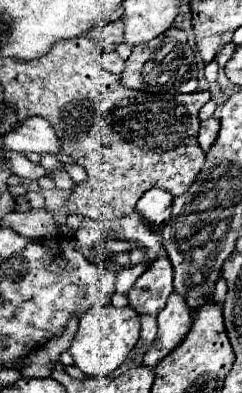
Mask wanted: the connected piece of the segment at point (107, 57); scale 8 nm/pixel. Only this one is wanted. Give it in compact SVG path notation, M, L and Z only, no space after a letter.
M105 52L101 56L101 66L113 74L121 74L125 68L125 60L117 52Z

